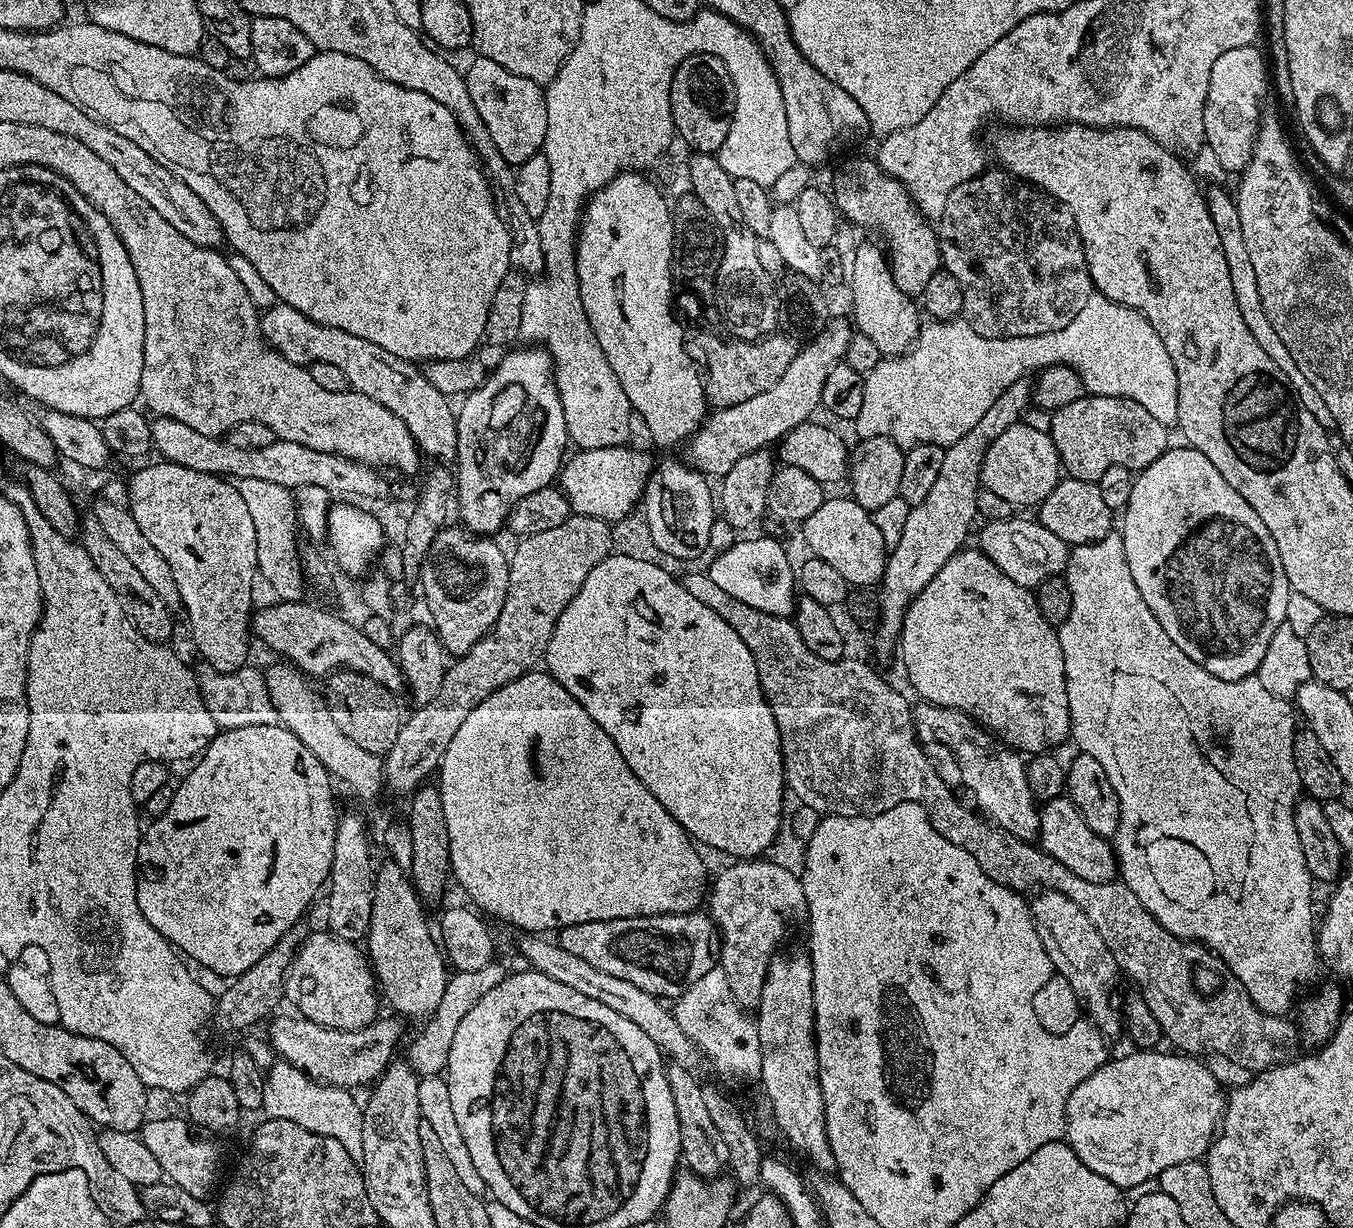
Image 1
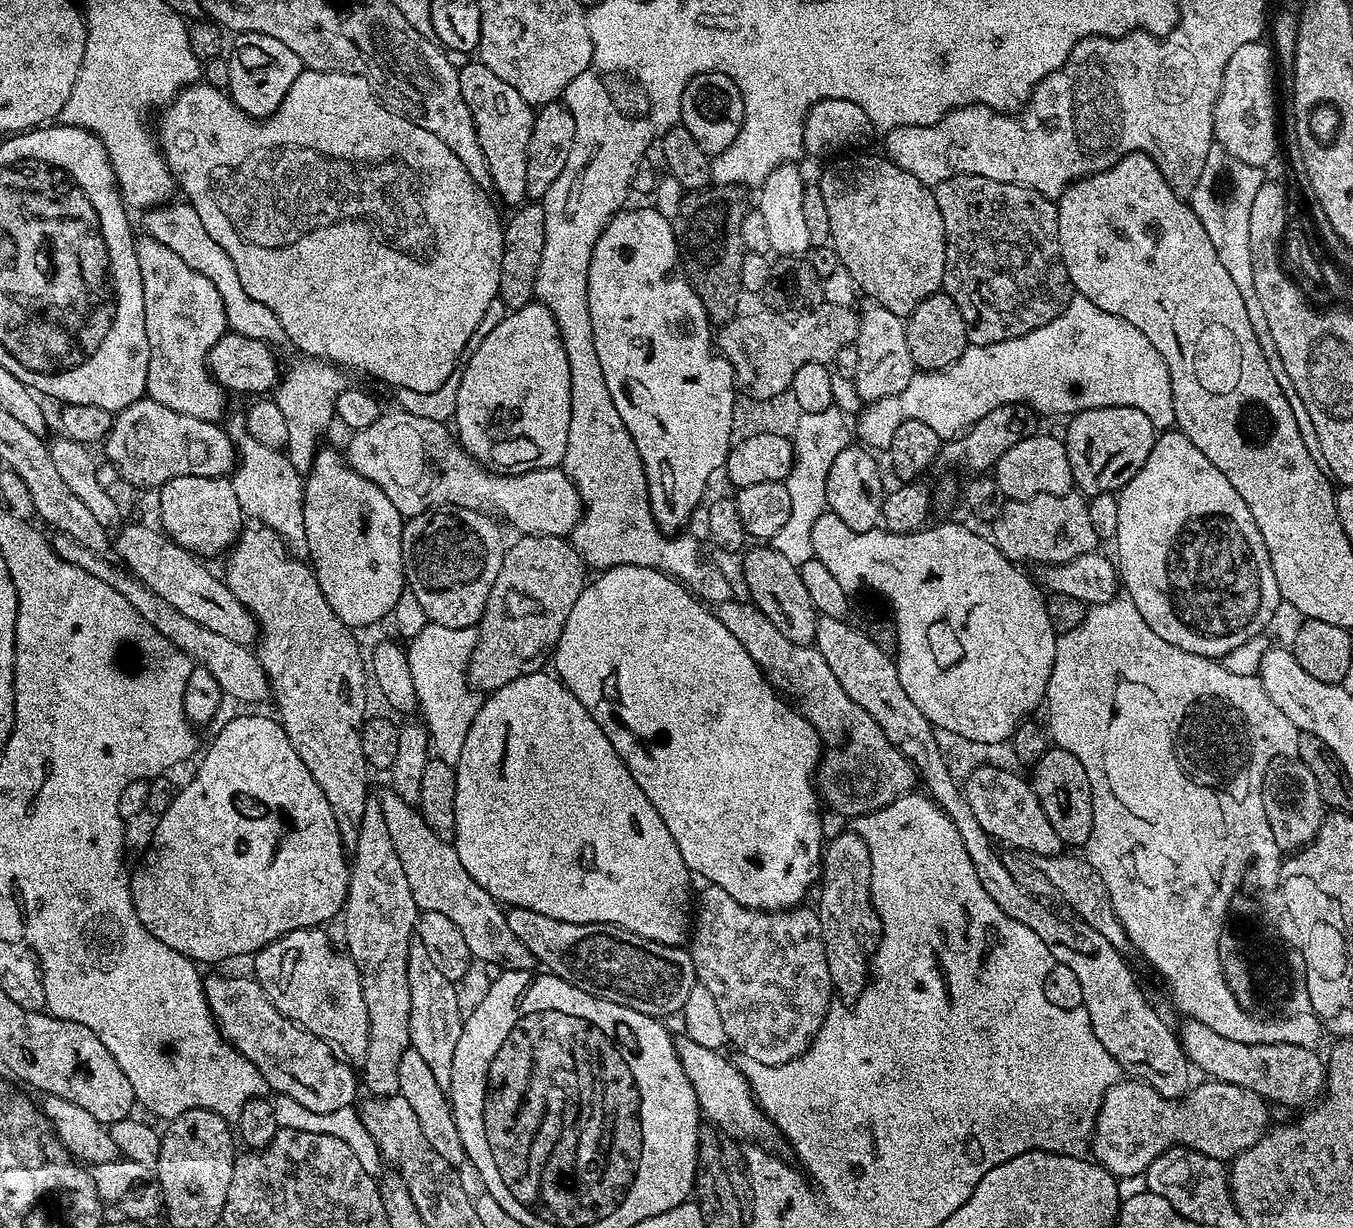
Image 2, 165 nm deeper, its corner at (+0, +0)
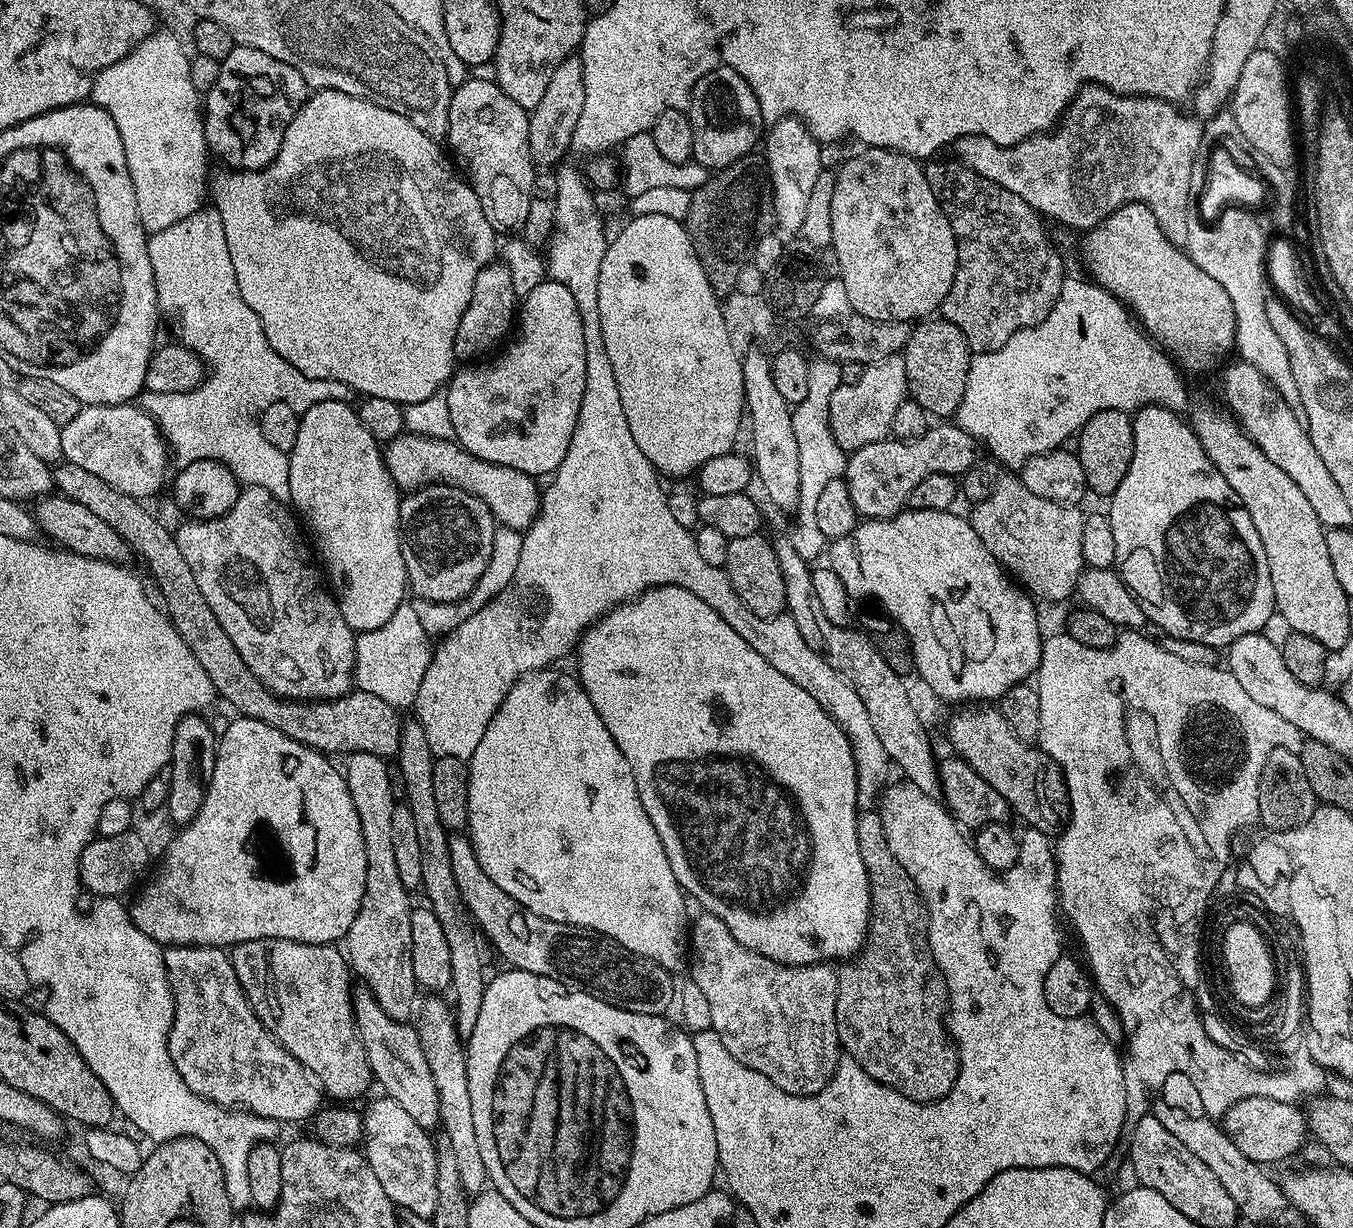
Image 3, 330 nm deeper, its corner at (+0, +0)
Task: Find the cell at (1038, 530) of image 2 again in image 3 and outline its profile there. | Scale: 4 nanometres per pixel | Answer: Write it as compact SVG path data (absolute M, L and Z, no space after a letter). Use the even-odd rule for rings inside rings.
M1012 474L1001 475L990 498L971 509L974 530L1004 571L1037 601L1064 600L1077 591L1080 573L1086 567L1082 558L1085 513L1059 500L1038 498L1015 475L1008 475Z

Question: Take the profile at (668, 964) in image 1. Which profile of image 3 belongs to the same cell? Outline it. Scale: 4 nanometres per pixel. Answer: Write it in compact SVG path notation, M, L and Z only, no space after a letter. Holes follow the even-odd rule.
M452 834L448 841L450 866L454 870L454 882L458 882L464 905L479 931L486 938L488 935L497 954L508 963L505 965L554 978L571 991L585 992L622 1010L659 1016L667 1013L668 1007L673 1007L674 976L668 969L658 966L658 962L650 958L642 958L642 954L626 950L626 946L601 932L550 922L526 910L518 901L510 898L502 886L495 884L490 874L481 870L474 846L467 835Z

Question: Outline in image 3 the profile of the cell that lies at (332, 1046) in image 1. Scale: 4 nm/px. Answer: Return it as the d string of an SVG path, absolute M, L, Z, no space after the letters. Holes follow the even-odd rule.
M177 944L164 948L164 965L174 998L168 1053L178 1074L182 1074L182 1082L202 1098L229 1110L243 1109L281 1122L315 1117L322 1107L319 1083L262 1026L238 982L238 974L234 974L231 955L223 948Z

